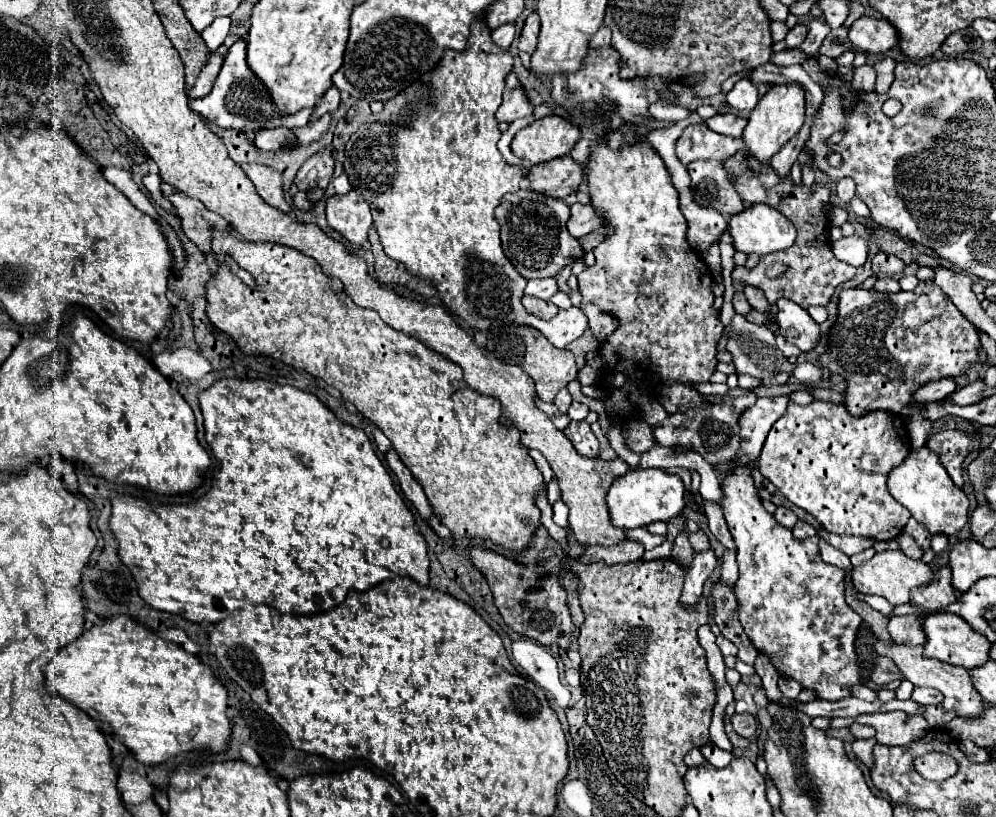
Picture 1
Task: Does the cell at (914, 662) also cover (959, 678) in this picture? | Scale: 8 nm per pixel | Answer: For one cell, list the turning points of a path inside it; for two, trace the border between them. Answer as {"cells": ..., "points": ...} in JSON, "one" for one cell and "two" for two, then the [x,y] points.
{"cells":"one","points":[[945,676]]}

